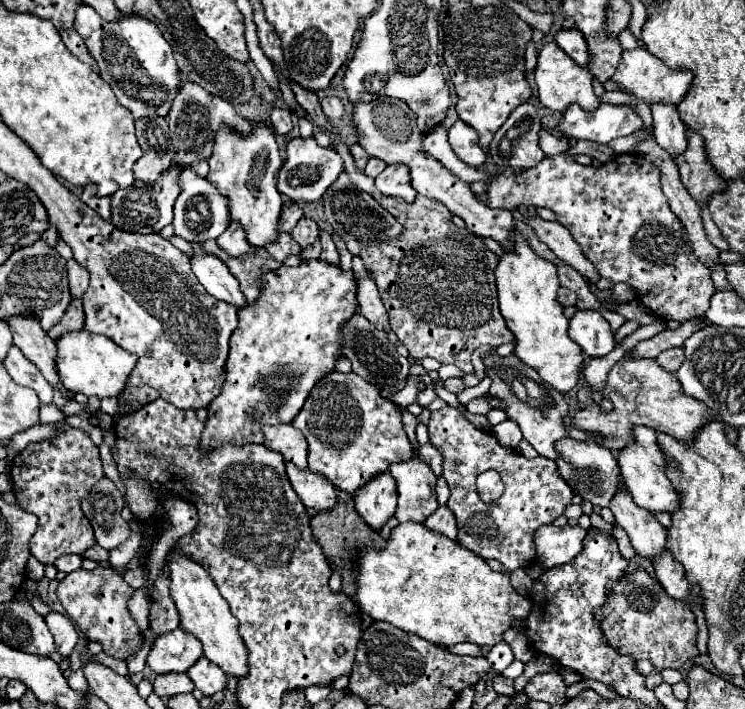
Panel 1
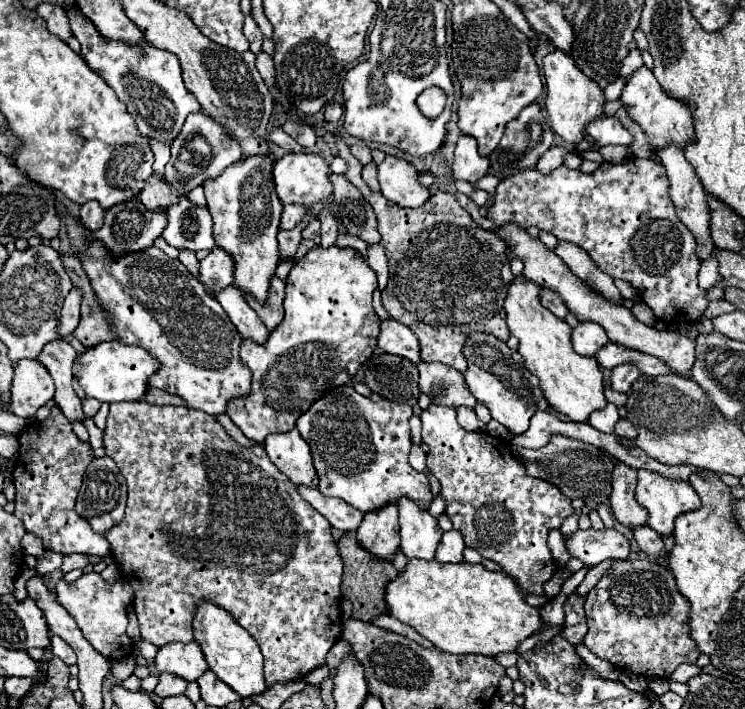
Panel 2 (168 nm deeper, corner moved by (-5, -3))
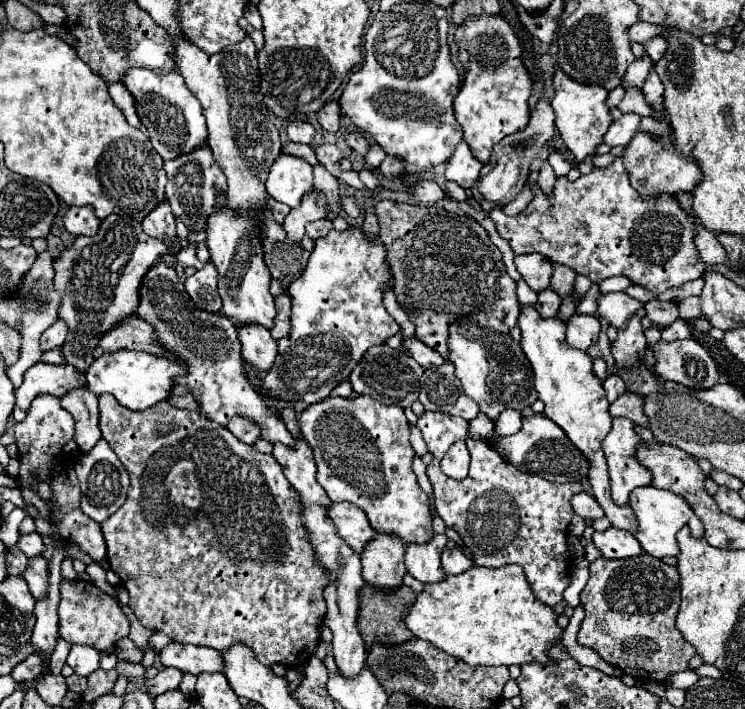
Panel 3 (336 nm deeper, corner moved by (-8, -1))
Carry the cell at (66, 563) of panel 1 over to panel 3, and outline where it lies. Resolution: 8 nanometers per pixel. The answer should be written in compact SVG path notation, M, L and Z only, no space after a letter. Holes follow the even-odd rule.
M31 532L31 534L21 534L19 542L17 542L17 548L27 556L27 558L35 558L39 554L43 554L43 540L37 532Z

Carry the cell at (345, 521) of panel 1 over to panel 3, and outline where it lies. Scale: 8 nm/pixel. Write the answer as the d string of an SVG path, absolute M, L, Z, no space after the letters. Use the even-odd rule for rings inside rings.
M365 584L365 588L361 590L361 610L359 610L357 624L359 624L367 650L371 650L371 646L377 642L385 644L385 646L395 646L395 644L403 644L403 642L409 642L415 638L413 632L409 632L405 626L405 616L409 612L409 608L413 606L415 598L417 598L415 592L407 586L401 586L395 592L381 592L381 590L375 590L373 586Z

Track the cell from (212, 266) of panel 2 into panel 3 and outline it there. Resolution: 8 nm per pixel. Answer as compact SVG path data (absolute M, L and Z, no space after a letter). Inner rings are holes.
M211 262L207 264L207 268L197 270L191 278L185 280L185 292L191 296L197 310L221 310L221 298L217 294L217 270L213 270Z

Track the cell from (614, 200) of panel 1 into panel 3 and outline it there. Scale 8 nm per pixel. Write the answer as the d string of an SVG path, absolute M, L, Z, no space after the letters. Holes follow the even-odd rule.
M615 158L615 162L607 168L595 168L591 174L579 176L575 182L557 178L553 198L541 194L539 186L533 186L533 190L535 198L519 216L505 216L501 212L501 206L495 206L489 212L489 216L497 224L499 236L509 242L515 256L537 252L557 264L573 268L577 274L585 274L593 284L601 284L611 276L627 276L631 284L643 286L655 296L689 280L697 280L705 272L705 264L697 258L697 250L693 246L691 216L679 206L675 198L637 198L637 192L629 184L629 172L619 162L619 158Z

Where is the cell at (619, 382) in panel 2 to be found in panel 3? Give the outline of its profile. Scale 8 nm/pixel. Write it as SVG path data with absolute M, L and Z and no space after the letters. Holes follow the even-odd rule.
M609 376L605 382L603 382L603 390L607 394L607 400L613 402L615 398L619 398L627 388L625 388L625 382L619 378L619 376Z

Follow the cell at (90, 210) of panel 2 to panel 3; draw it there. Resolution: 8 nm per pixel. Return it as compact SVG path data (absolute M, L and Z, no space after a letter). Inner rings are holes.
M71 206L63 216L63 226L73 236L93 236L97 234L99 224L101 222L93 218L93 212L87 206L85 208Z

